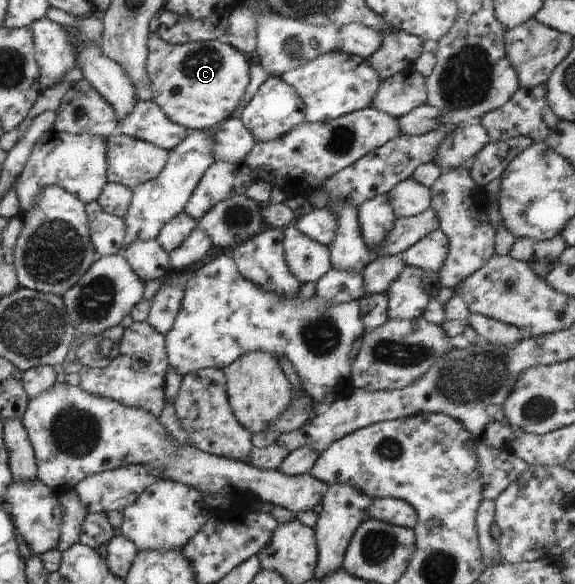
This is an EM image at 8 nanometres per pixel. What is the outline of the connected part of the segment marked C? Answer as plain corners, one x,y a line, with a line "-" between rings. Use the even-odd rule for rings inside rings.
150,32
146,47
145,68
152,101
172,123
205,131
229,119
240,106
250,78
248,62
236,48
221,40
172,45

